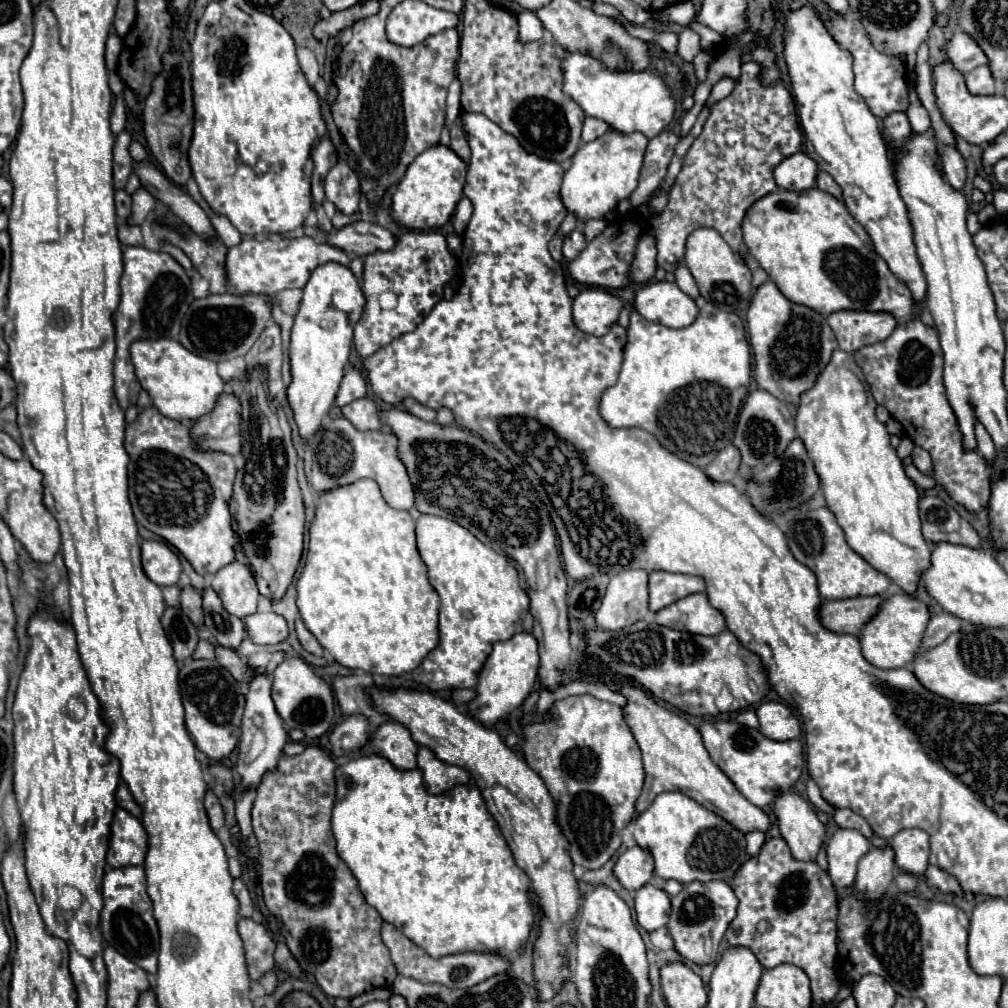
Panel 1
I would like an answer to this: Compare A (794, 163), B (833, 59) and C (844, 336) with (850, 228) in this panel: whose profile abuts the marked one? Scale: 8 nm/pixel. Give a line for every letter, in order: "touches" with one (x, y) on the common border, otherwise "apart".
A: touches (796, 190)
B: touches (879, 255)
C: touches (865, 311)

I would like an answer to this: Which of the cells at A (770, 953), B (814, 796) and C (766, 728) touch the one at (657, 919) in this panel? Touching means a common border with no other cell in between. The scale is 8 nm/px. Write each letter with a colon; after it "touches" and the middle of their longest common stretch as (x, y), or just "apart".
A: apart
B: apart
C: apart

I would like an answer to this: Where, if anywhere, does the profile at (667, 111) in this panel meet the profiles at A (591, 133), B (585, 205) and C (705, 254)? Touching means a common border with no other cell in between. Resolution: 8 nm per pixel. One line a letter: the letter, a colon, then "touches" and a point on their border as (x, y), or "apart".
A: touches (600, 118)
B: touches (631, 132)
C: apart

